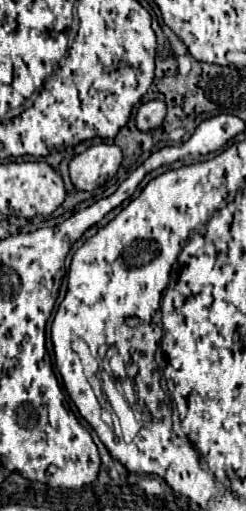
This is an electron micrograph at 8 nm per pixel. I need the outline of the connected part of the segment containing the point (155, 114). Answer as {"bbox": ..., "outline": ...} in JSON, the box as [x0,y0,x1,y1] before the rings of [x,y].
{"bbox":[135,101,165,131],"outline":[[[147,101],[137,109],[135,121],[139,131],[157,129],[165,119],[165,103],[163,101]]]}

